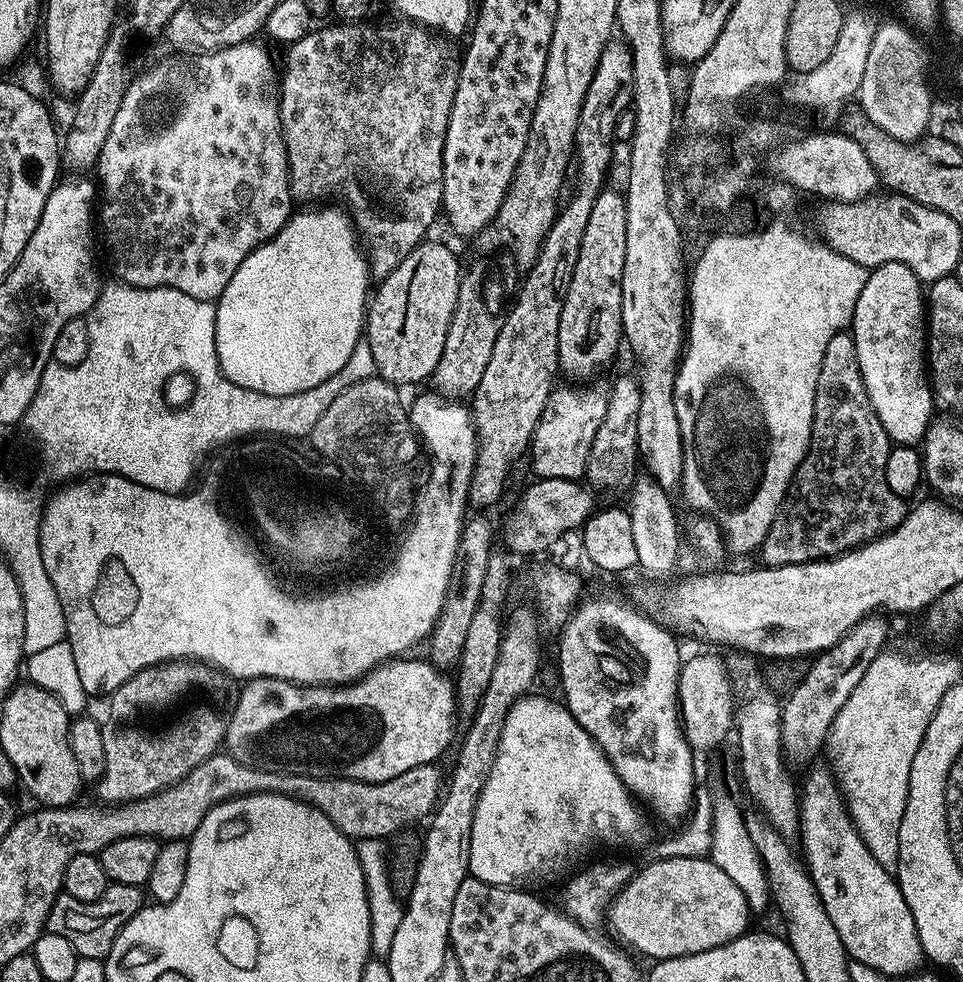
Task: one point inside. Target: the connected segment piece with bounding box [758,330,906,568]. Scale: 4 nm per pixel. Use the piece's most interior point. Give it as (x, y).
(837, 500)

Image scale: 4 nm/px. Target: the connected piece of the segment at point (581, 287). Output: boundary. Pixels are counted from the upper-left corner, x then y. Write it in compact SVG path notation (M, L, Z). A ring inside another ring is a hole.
M612 186L605 187L604 191L598 194L594 202L594 210L590 210L590 222L586 226L586 234L582 234L582 250L578 250L578 262L572 271L572 277L568 279L568 293L564 296L562 306L562 318L558 322L558 354L560 355L559 367L568 372L580 372L583 368L596 368L603 360L608 360L615 354L619 346L622 346L622 331L620 321L620 307L622 306L622 274L623 262L626 261L626 216L627 202L625 193L618 190L615 192Z

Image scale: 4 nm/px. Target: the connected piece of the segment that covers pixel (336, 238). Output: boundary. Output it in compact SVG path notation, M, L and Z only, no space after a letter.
M324 208L321 212L299 212L288 217L280 233L260 245L259 248L255 248L244 259L242 266L238 266L238 270L234 270L234 278L230 278L226 290L215 303L216 352L220 355L220 368L223 370L224 376L230 378L230 382L234 382L238 386L271 396L293 396L299 392L310 390L314 386L326 382L326 378L338 374L338 370L342 370L342 366L346 366L346 362L354 354L356 345L361 343L366 332L366 309L370 303L370 288L368 292L370 264L365 253L363 256L359 246L356 245L358 232L349 213L347 211L339 212L336 208Z

